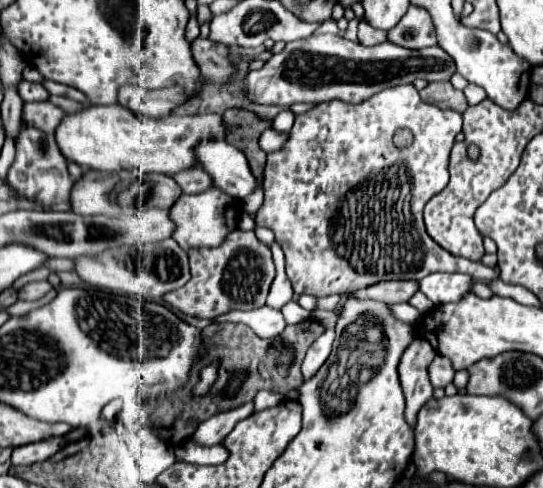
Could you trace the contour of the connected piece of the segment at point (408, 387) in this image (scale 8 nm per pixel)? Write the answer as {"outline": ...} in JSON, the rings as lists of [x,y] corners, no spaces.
{"outline":[[[414,338],[408,350],[402,354],[398,374],[402,382],[402,390],[406,396],[406,412],[404,418],[410,428],[416,426],[416,416],[420,408],[432,398],[432,386],[428,380],[428,364],[436,356],[430,342],[424,338]]]}

